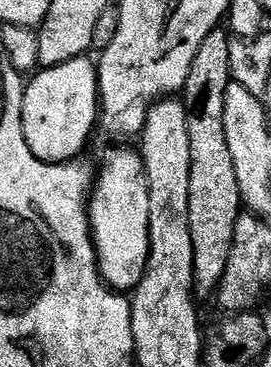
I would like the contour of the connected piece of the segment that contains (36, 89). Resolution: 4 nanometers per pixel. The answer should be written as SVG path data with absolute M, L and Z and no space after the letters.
M89 57L42 68L25 83L22 96L22 127L28 148L41 162L74 160L100 122L98 67Z

